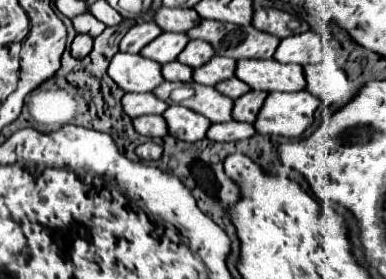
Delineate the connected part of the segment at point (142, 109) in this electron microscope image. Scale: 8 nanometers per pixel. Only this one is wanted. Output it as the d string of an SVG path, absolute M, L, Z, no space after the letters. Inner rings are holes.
M126 93L122 97L122 109L132 119L140 115L162 115L166 107L168 103L160 101L152 93Z

